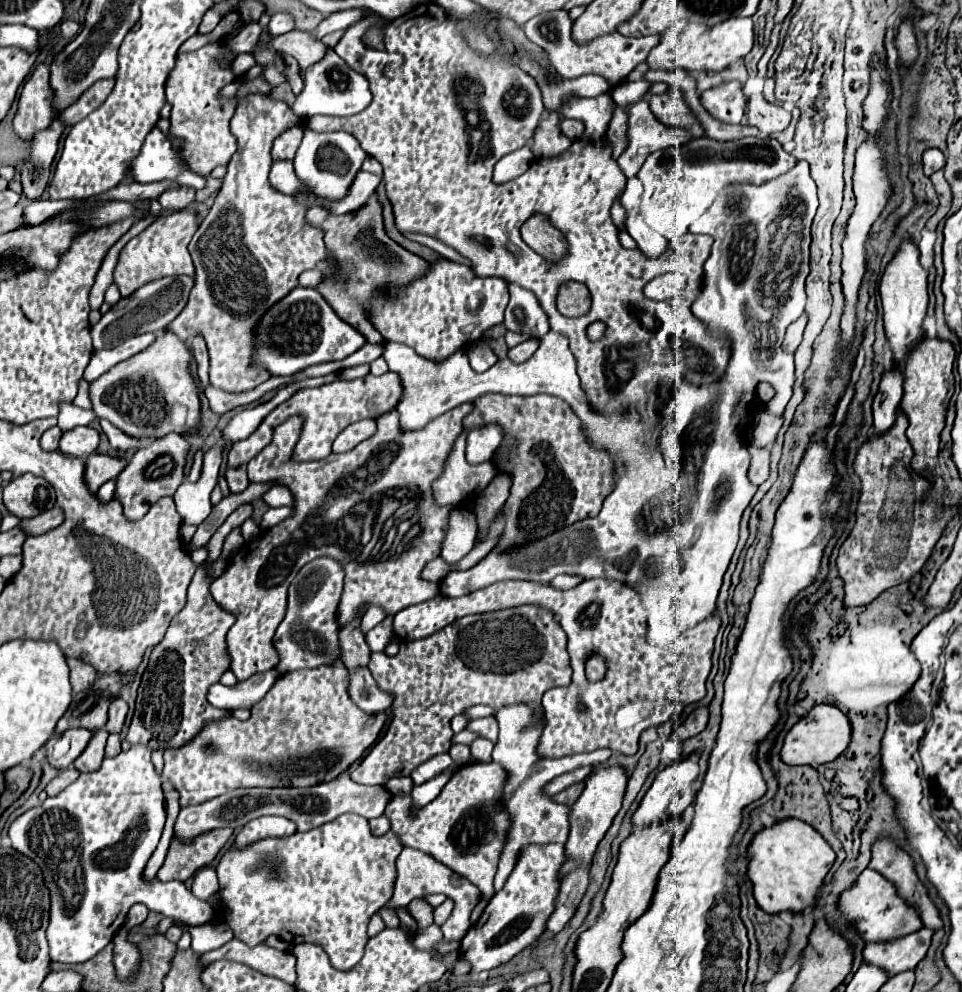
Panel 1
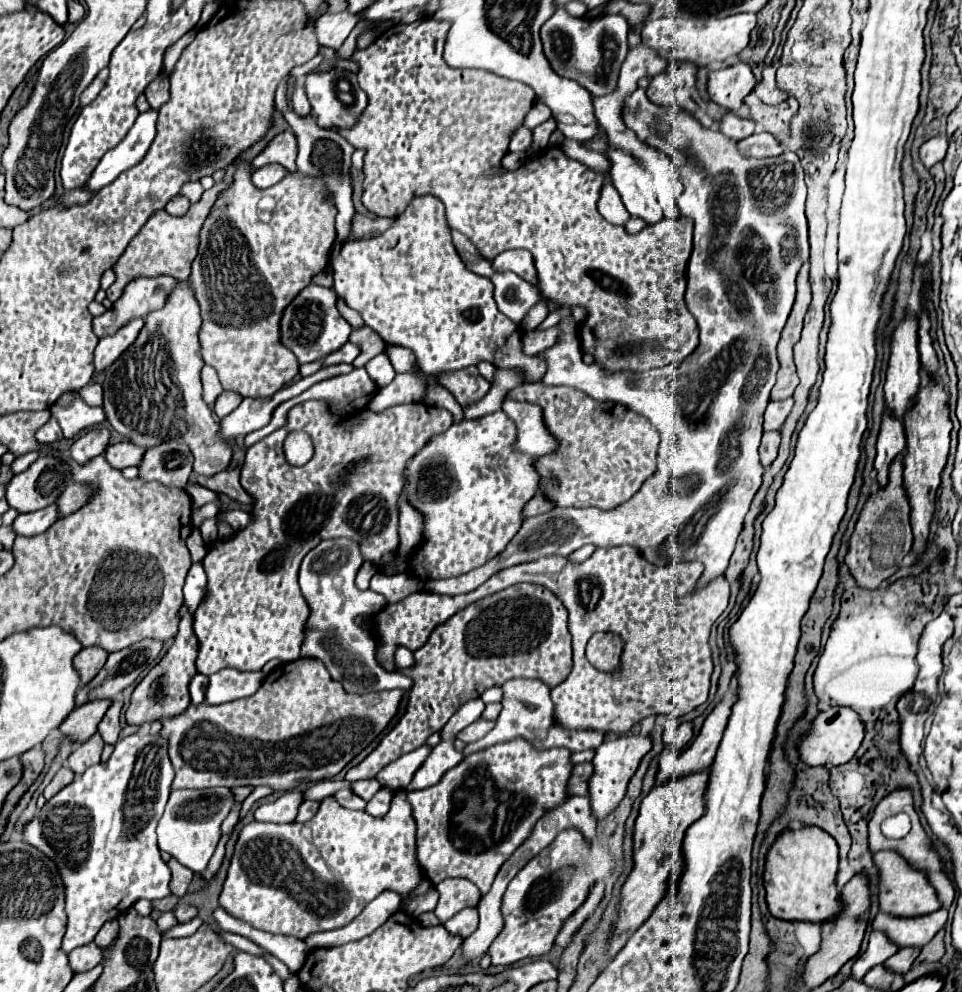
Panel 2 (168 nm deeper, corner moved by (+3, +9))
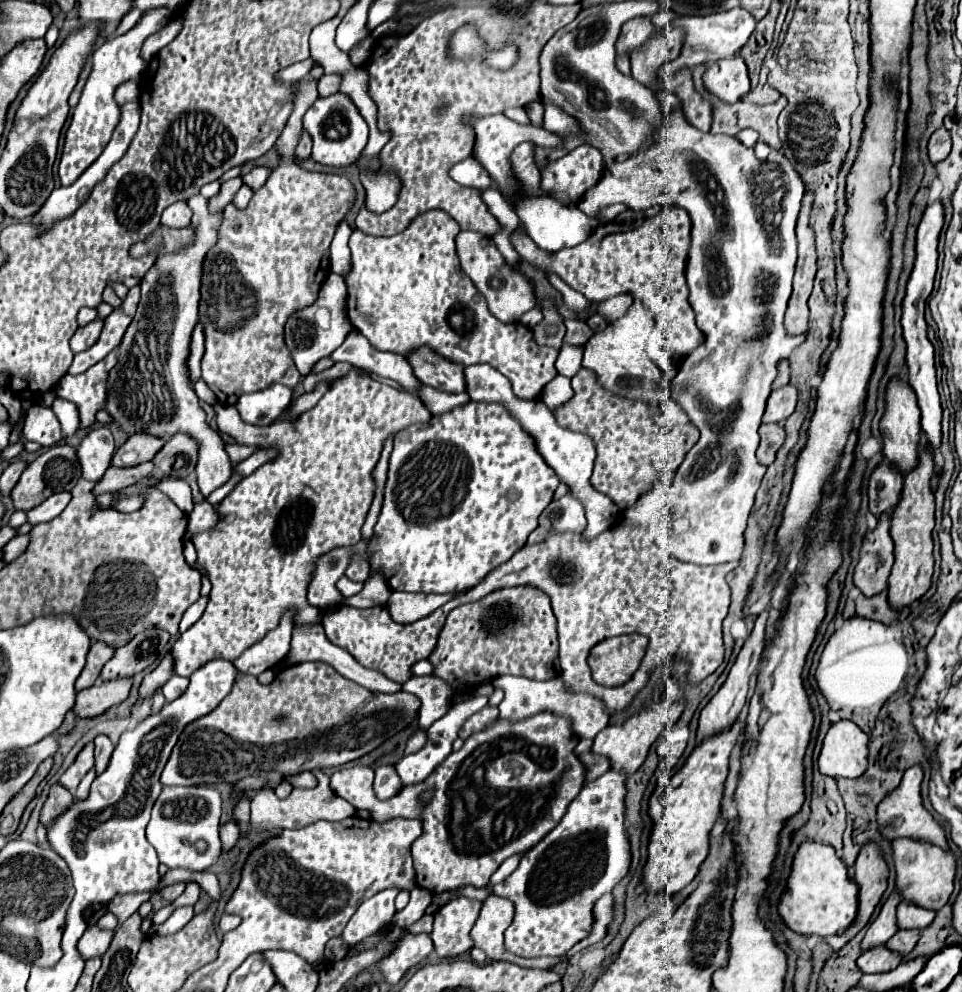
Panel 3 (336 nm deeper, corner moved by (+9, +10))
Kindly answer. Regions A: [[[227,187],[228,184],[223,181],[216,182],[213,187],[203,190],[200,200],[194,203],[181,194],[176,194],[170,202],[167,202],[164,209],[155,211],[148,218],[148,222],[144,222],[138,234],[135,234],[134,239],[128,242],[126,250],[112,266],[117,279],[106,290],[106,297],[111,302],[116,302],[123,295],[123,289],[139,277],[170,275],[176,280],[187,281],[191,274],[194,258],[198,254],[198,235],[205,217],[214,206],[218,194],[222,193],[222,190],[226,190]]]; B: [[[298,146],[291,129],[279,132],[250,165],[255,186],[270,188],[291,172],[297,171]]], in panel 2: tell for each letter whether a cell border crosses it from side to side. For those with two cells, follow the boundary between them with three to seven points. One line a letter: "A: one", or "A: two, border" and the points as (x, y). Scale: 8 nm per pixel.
A: two, border (192, 203), (180, 215), (172, 215), (164, 208)
B: two, border (252, 171), (270, 162), (280, 164), (291, 171)

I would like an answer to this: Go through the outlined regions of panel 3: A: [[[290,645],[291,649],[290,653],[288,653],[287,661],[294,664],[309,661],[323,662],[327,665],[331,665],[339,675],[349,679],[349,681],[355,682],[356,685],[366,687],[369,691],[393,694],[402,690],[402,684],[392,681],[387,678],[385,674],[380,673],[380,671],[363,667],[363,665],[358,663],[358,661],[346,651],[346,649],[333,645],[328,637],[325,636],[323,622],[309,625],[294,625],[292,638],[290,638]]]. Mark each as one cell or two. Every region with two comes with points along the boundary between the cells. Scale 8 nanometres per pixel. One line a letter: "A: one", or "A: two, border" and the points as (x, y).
A: one

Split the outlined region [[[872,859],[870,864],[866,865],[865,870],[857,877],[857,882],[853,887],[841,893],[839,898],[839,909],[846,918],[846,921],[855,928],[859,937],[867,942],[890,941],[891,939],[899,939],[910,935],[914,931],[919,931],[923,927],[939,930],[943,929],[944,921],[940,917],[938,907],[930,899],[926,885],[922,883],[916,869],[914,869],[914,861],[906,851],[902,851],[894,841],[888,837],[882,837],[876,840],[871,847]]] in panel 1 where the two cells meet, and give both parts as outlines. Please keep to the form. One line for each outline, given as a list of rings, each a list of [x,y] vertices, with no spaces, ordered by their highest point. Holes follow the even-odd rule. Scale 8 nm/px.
[[[882,837],[876,840],[871,847],[871,852],[872,859],[866,867],[885,875],[886,879],[896,885],[898,894],[917,909],[922,919],[923,927],[929,927],[929,929],[934,930],[943,929],[944,921],[942,921],[942,917],[940,917],[940,911],[938,911],[938,907],[934,901],[930,899],[926,885],[922,883],[918,875],[916,875],[914,861],[912,861],[910,855],[908,855],[906,851],[902,851],[902,849],[900,849],[894,841],[888,839],[888,837]]]
[[[867,867],[859,874],[853,887],[841,893],[839,909],[866,943],[899,939],[919,931],[923,926],[917,909],[898,894],[896,885],[886,879],[885,875]]]

